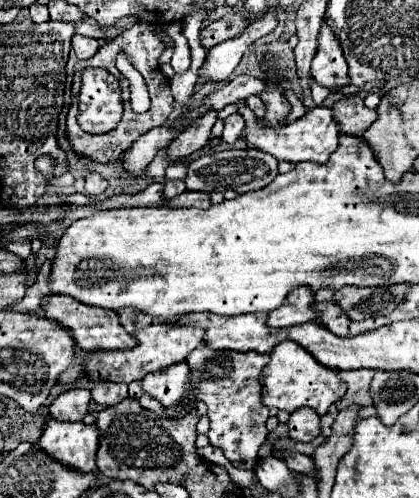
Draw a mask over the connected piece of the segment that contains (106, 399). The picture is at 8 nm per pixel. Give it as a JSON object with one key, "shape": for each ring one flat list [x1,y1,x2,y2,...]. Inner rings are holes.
{"shape":[[99,381,91,389,91,397,95,403,103,407,111,407,121,403,127,397,127,383,111,383,111,381]]}

